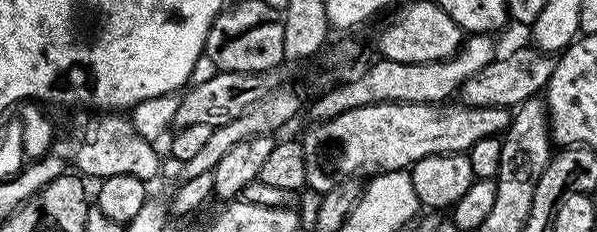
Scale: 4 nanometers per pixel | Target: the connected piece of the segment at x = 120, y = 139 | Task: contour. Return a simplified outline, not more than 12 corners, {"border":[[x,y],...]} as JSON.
{"border":[[104,113],[72,155],[87,178],[151,182],[162,157],[129,118]]}

